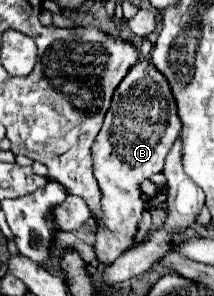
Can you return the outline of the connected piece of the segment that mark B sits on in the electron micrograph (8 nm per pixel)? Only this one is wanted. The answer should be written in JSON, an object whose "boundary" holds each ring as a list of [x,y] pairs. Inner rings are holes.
{"boundary":[[[139,58],[137,64],[129,68],[127,76],[117,86],[103,128],[97,134],[97,140],[93,142],[93,176],[99,182],[101,206],[103,206],[103,218],[101,218],[101,226],[97,228],[97,244],[95,244],[95,254],[99,262],[105,264],[115,262],[133,242],[137,224],[141,222],[141,216],[147,206],[147,202],[143,200],[141,182],[151,178],[153,174],[163,172],[165,156],[173,148],[179,134],[181,134],[181,118],[177,116],[177,104],[173,100],[169,82],[165,80],[165,76],[161,76],[161,72],[157,72],[157,68],[153,68],[153,64],[147,58]]]}

